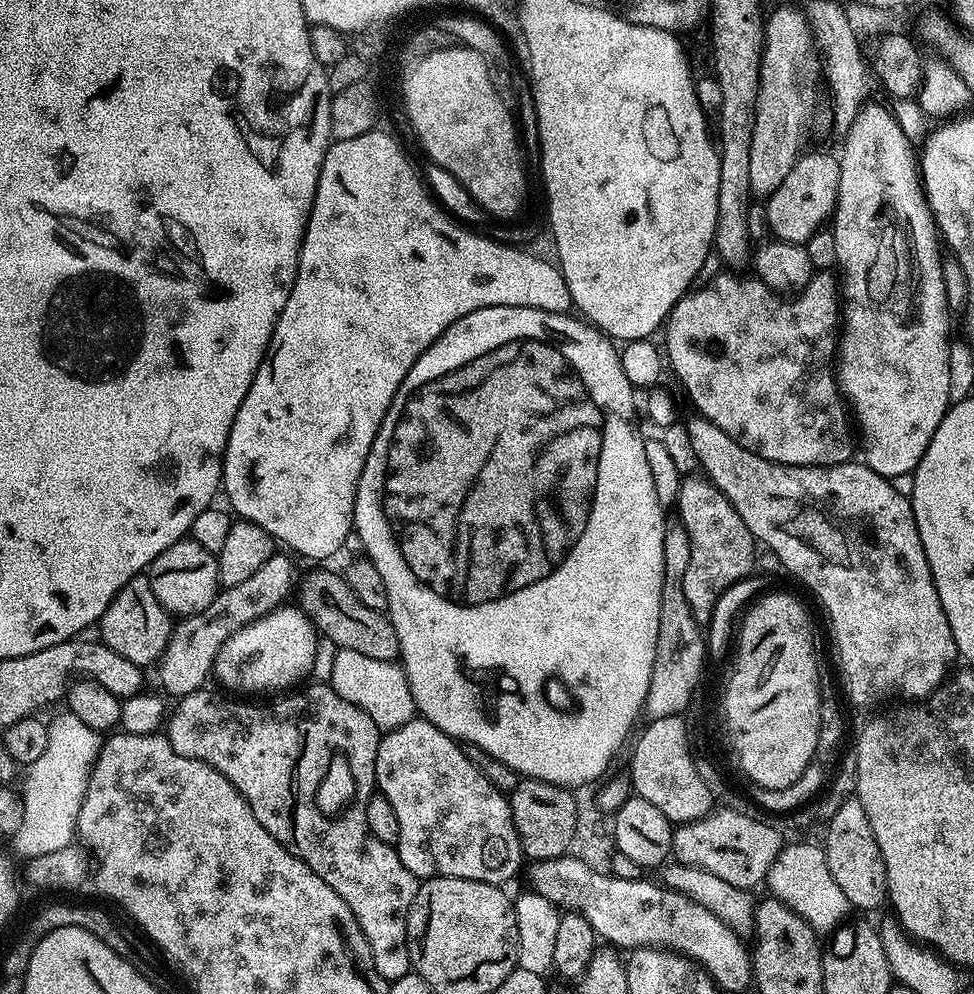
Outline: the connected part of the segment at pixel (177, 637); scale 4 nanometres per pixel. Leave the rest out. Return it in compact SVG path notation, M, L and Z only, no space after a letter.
M273 554L251 578L246 578L246 582L238 582L238 586L230 586L217 592L214 602L210 602L210 606L206 606L204 612L185 616L173 627L166 650L158 661L160 684L169 697L172 695L173 698L179 698L201 691L207 685L204 683L213 675L216 655L226 638L230 638L242 626L265 616L267 612L272 612L287 601L284 599L291 588L293 591L294 576L292 580L291 562L280 555Z

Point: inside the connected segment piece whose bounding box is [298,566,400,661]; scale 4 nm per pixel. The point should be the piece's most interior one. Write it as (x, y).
(334, 610)

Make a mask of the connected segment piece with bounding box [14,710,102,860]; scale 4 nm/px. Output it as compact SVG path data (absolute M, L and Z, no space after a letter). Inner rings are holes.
M61 712L61 716L47 721L46 750L42 750L42 755L26 768L28 774L22 787L22 826L15 832L14 840L17 850L28 860L73 843L77 835L78 810L82 810L82 798L86 798L92 768L100 753L101 733L72 712Z

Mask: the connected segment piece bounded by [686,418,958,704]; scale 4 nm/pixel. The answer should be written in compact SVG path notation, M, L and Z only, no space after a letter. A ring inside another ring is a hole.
M703 418L687 423L688 437L695 450L699 469L703 475L711 480L725 498L738 510L738 518L746 522L746 530L750 530L752 537L761 545L764 544L780 559L780 564L792 576L797 576L814 595L820 599L822 607L828 611L828 620L832 623L832 632L836 635L836 648L840 651L840 672L844 675L842 692L849 696L856 704L868 704L871 700L880 700L883 696L908 696L904 698L927 698L933 690L940 687L949 675L951 666L958 660L954 634L950 630L950 622L946 622L946 610L942 610L942 602L938 598L938 590L934 586L934 578L930 570L930 562L926 558L926 550L922 546L922 538L918 534L918 526L914 518L912 501L907 495L894 490L891 479L880 476L870 470L863 462L849 462L847 464L829 464L827 466L813 466L811 464L779 464L759 456L744 448L726 430L718 430L714 422Z

